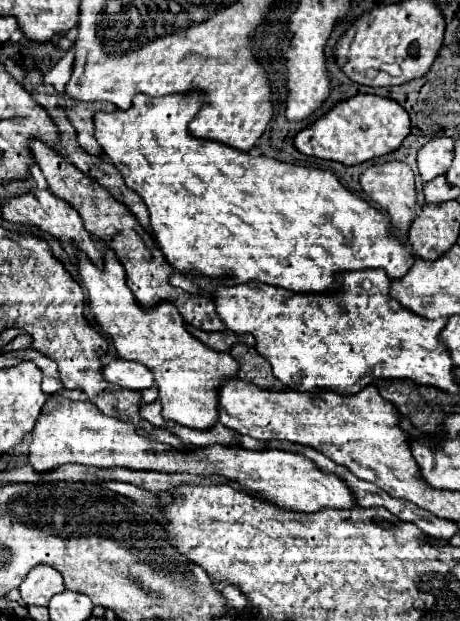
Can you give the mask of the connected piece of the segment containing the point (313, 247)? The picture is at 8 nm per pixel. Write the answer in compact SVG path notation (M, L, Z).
M198 91L188 93L188 95L164 95L164 97L148 97L148 95L136 95L134 103L128 111L116 109L114 113L96 113L94 125L96 125L96 141L104 149L104 155L112 161L112 165L122 173L126 185L134 189L142 201L146 203L150 211L150 225L154 231L154 237L160 245L160 251L164 253L166 261L180 273L204 273L204 277L212 277L214 281L226 281L226 285L236 285L236 283L248 283L248 281L260 281L266 285L290 289L296 293L316 293L316 291L332 291L336 289L336 273L346 273L346 271L362 271L362 269L384 269L390 279L400 279L408 273L408 269L414 263L412 251L406 247L402 239L398 239L396 231L390 225L390 219L376 211L372 205L368 205L364 199L348 191L334 173L322 171L322 169L312 169L312 167L302 167L302 165L292 165L292 163L282 163L270 157L252 157L248 153L242 153L238 149L232 149L228 145L220 145L216 141L206 141L206 139L196 139L190 137L188 133L188 123L192 117L198 113L202 103L202 95Z

